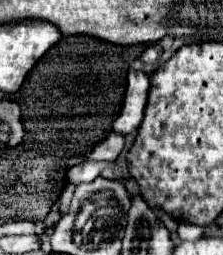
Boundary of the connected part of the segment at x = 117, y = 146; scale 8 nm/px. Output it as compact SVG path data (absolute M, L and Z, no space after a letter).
M109 133L107 139L103 139L101 143L97 143L97 147L93 147L93 151L81 159L69 159L67 167L73 167L85 159L91 159L91 161L115 161L119 157L119 153L123 151L123 145L125 145L125 137L123 135L117 135L117 133Z

